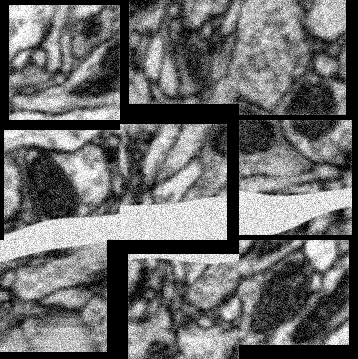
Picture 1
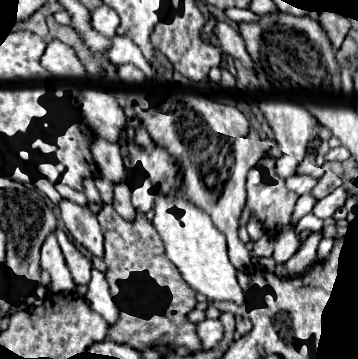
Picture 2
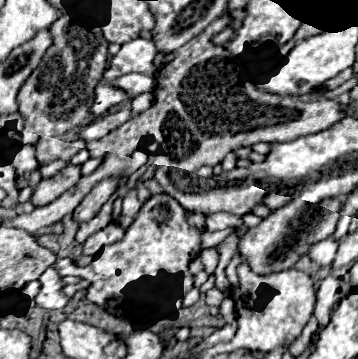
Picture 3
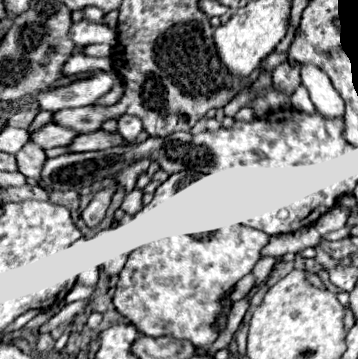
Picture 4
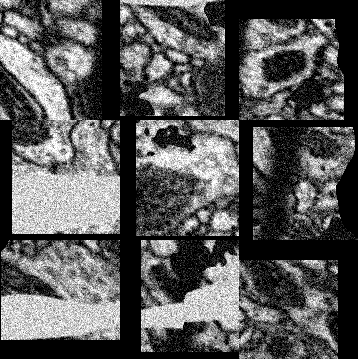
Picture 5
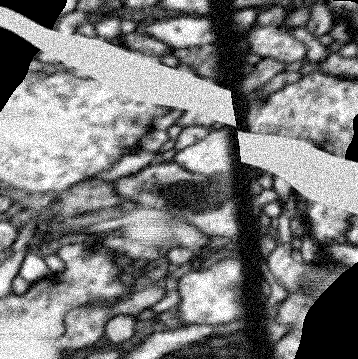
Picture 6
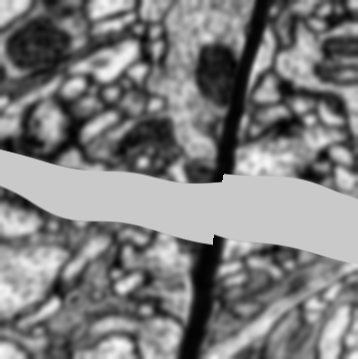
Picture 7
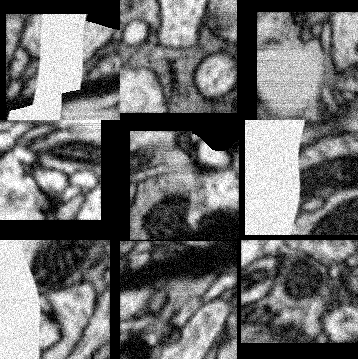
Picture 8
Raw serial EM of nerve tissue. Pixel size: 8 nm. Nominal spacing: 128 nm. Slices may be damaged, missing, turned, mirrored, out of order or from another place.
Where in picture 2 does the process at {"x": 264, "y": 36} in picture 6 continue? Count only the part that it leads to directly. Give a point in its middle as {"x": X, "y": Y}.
{"x": 211, "y": 329}

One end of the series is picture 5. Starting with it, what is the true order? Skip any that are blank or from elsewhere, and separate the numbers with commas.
5, 1, 8, 3, 4, 7, 2, 6

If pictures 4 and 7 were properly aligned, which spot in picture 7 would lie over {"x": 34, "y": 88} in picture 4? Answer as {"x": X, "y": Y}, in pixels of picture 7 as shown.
{"x": 61, "y": 74}

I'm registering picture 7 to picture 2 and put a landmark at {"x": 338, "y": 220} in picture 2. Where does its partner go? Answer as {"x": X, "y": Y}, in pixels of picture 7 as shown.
{"x": 349, "y": 154}

